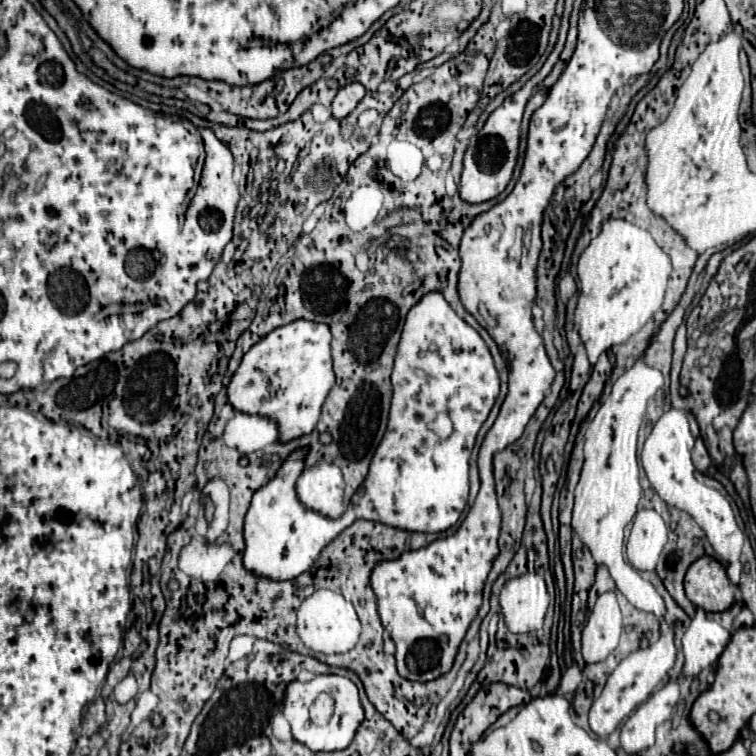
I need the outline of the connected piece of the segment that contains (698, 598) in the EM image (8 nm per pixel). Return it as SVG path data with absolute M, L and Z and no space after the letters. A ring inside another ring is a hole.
M713 557L697 559L685 575L687 599L703 611L727 611L735 601L735 591L737 587L729 581L721 563Z

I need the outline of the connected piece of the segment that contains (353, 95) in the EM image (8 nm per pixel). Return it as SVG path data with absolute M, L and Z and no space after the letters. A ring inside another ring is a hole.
M349 83L345 85L333 99L331 103L331 111L333 111L333 117L335 119L343 119L347 117L355 107L357 103L363 99L365 95L365 87L361 83Z

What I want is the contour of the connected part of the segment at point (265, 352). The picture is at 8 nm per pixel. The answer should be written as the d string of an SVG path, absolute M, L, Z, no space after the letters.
M293 321L271 331L243 355L227 389L235 411L269 417L279 425L279 441L287 443L315 429L327 393L335 385L331 367L331 331L323 323Z

